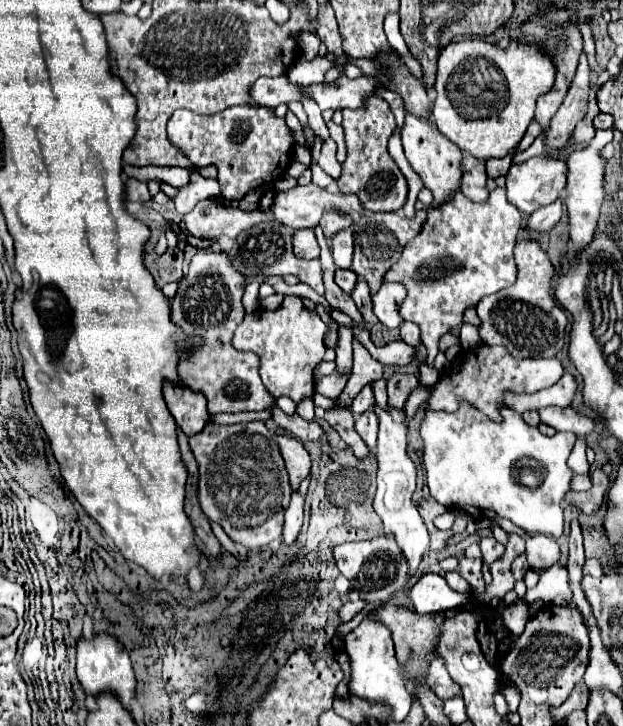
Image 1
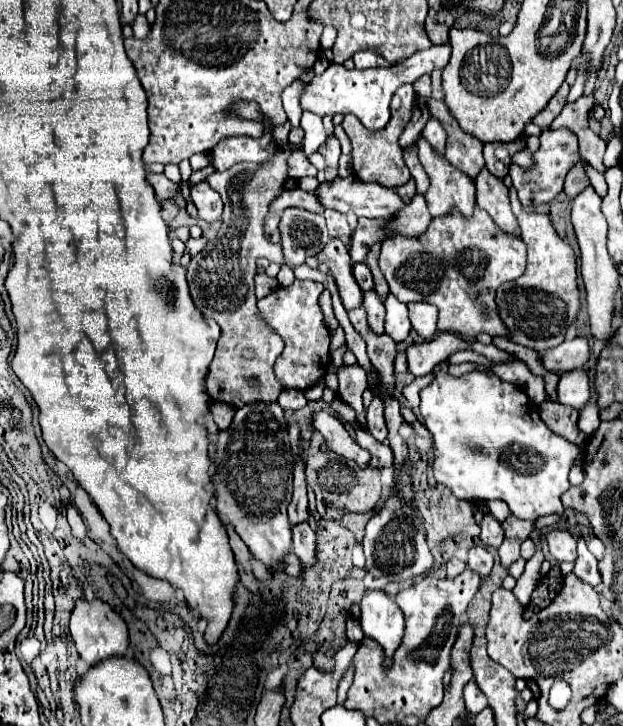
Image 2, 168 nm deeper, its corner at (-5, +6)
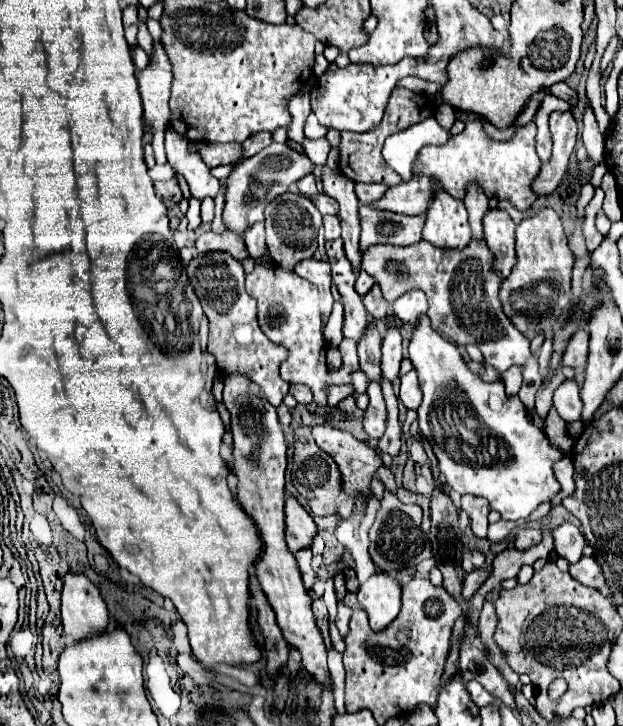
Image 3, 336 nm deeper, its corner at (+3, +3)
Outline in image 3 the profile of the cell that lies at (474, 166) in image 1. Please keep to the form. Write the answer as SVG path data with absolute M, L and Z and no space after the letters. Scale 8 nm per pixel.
M490 208L482 218L484 240L492 248L496 258L496 270L500 276L508 276L512 272L516 254L514 254L514 228L516 224L508 216L506 210Z

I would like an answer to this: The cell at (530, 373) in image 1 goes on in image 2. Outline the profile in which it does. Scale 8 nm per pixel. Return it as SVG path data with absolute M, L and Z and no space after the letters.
M574 337L564 341L562 345L550 349L542 361L544 367L550 371L572 371L582 367L590 357L590 347L588 347L588 339L586 337Z

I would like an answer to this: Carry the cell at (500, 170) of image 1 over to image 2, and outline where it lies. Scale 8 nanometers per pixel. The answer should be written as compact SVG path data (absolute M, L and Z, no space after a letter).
M524 137L512 141L512 143L482 143L484 145L484 159L486 159L486 169L496 175L498 179L504 179L508 175L510 167L510 157L524 147Z

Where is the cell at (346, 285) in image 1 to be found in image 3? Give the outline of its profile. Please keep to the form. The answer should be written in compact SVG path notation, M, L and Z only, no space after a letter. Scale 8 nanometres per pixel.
M358 270L358 280L356 280L356 292L360 296L366 296L366 292L372 288L374 280L364 272L364 270Z

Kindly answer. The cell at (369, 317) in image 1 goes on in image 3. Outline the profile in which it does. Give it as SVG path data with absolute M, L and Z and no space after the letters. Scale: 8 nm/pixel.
M370 322L358 340L360 370L370 378L380 382L380 332L374 322Z

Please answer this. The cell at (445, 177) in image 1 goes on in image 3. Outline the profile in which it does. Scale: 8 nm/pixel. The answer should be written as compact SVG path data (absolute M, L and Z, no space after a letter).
M438 180L432 182L432 200L426 210L422 240L438 248L464 248L470 242L468 212L460 198L450 196Z

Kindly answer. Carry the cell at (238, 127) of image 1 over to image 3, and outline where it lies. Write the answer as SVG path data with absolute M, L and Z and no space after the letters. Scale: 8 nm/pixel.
M204 144L198 148L204 164L208 168L216 168L222 164L236 164L244 158L242 144Z

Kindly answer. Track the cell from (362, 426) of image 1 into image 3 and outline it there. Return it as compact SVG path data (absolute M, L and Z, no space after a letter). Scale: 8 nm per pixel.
M368 382L366 394L370 396L370 404L364 412L364 430L370 438L380 438L386 428L386 406L382 398L382 390L378 382Z

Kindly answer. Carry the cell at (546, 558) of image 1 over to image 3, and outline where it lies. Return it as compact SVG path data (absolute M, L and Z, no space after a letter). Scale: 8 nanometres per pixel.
M566 522L558 526L556 530L552 530L552 536L554 536L554 550L560 558L566 558L570 564L580 560L586 540L574 524Z

